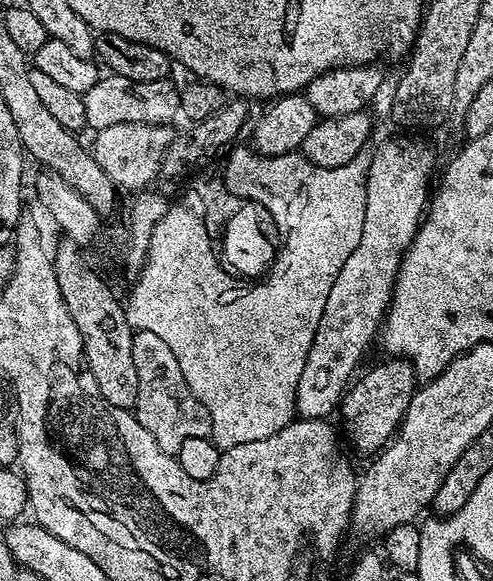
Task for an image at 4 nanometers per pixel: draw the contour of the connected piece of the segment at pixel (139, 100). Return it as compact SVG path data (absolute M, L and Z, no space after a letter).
M105 73L85 92L86 127L95 132L102 128L111 128L114 124L165 124L171 123L172 117L180 114L180 91L177 83L162 80L126 80L126 76Z

